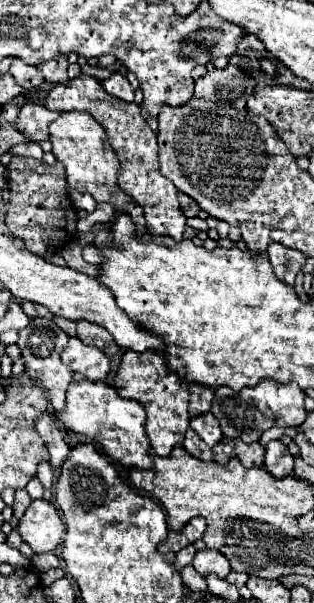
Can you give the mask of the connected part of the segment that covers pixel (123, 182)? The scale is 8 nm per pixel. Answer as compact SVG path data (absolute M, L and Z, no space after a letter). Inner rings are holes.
M80 75L72 79L68 85L54 85L54 89L46 97L46 107L54 111L88 111L98 123L102 123L108 133L108 141L120 161L118 185L124 193L128 193L138 205L144 209L146 227L152 235L170 235L172 239L182 241L182 233L186 227L186 217L176 199L176 187L170 179L162 177L158 169L158 143L156 133L148 127L148 123L140 115L140 107L136 103L126 103L116 97L110 97L102 85L88 75Z

